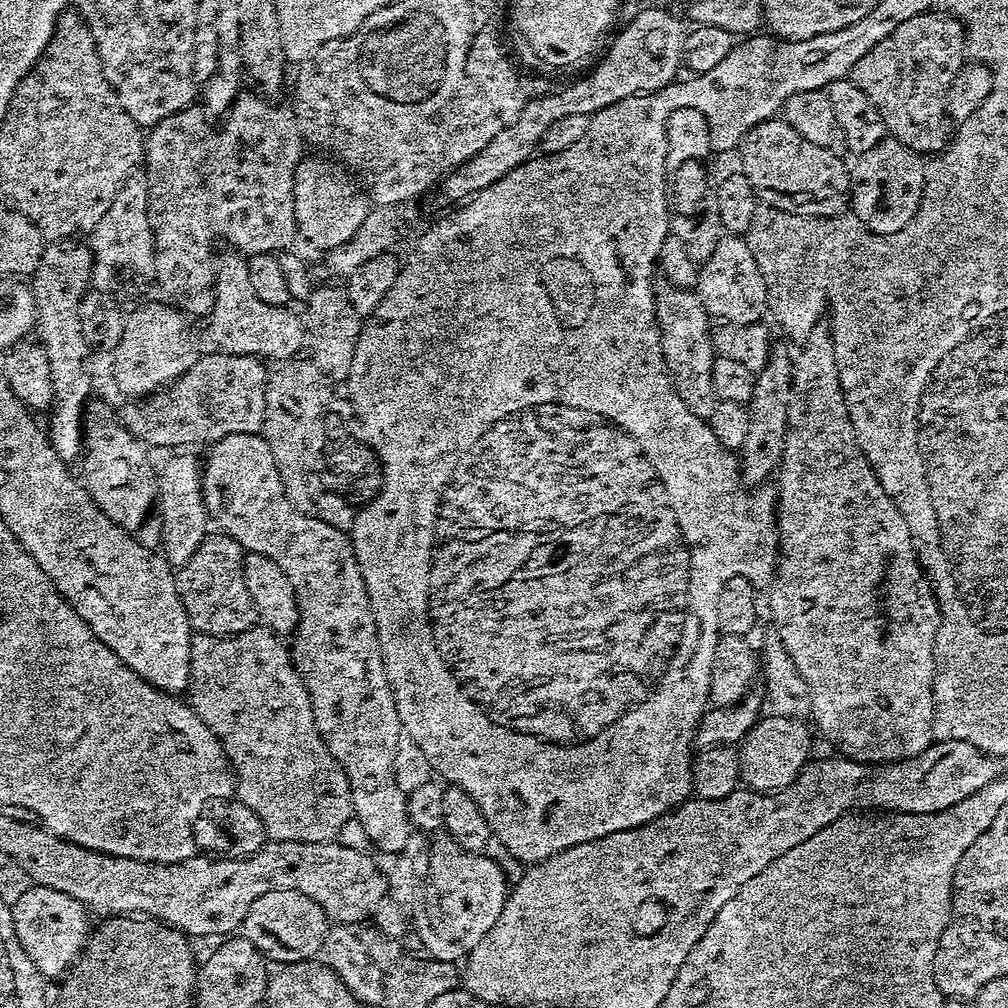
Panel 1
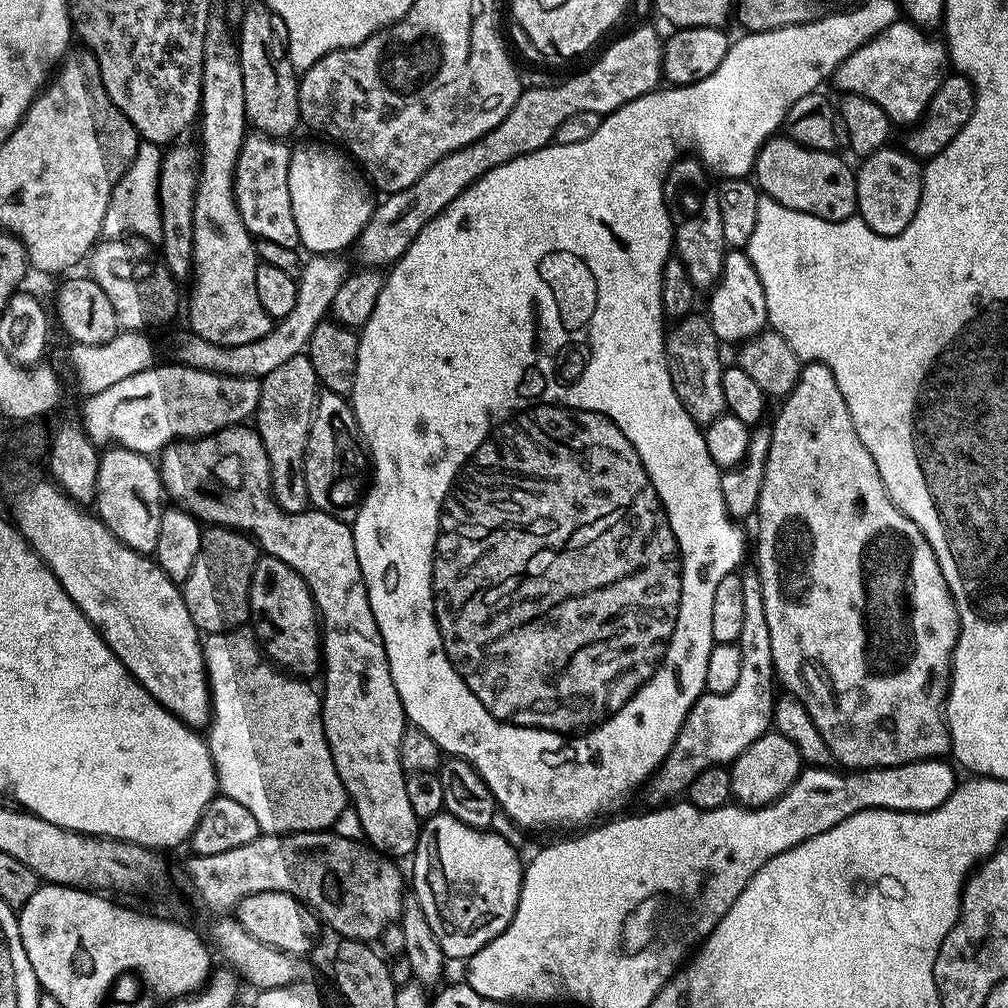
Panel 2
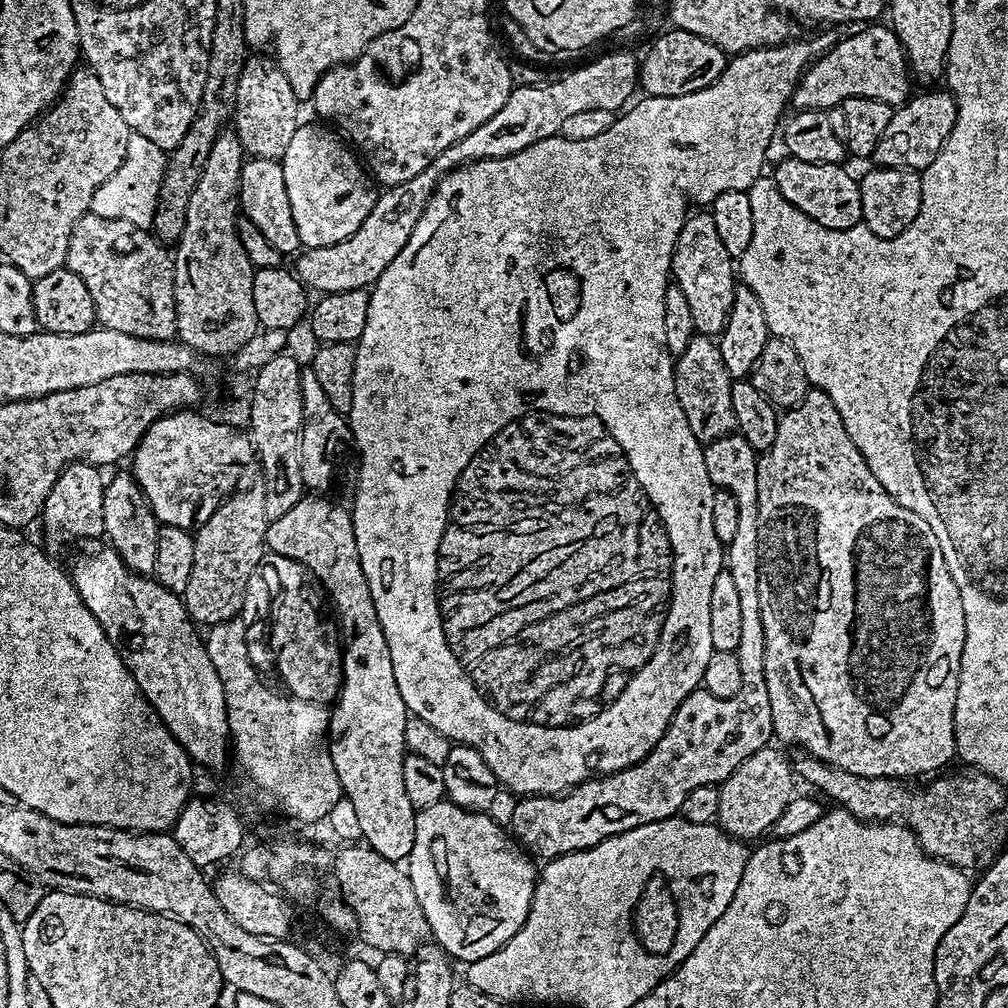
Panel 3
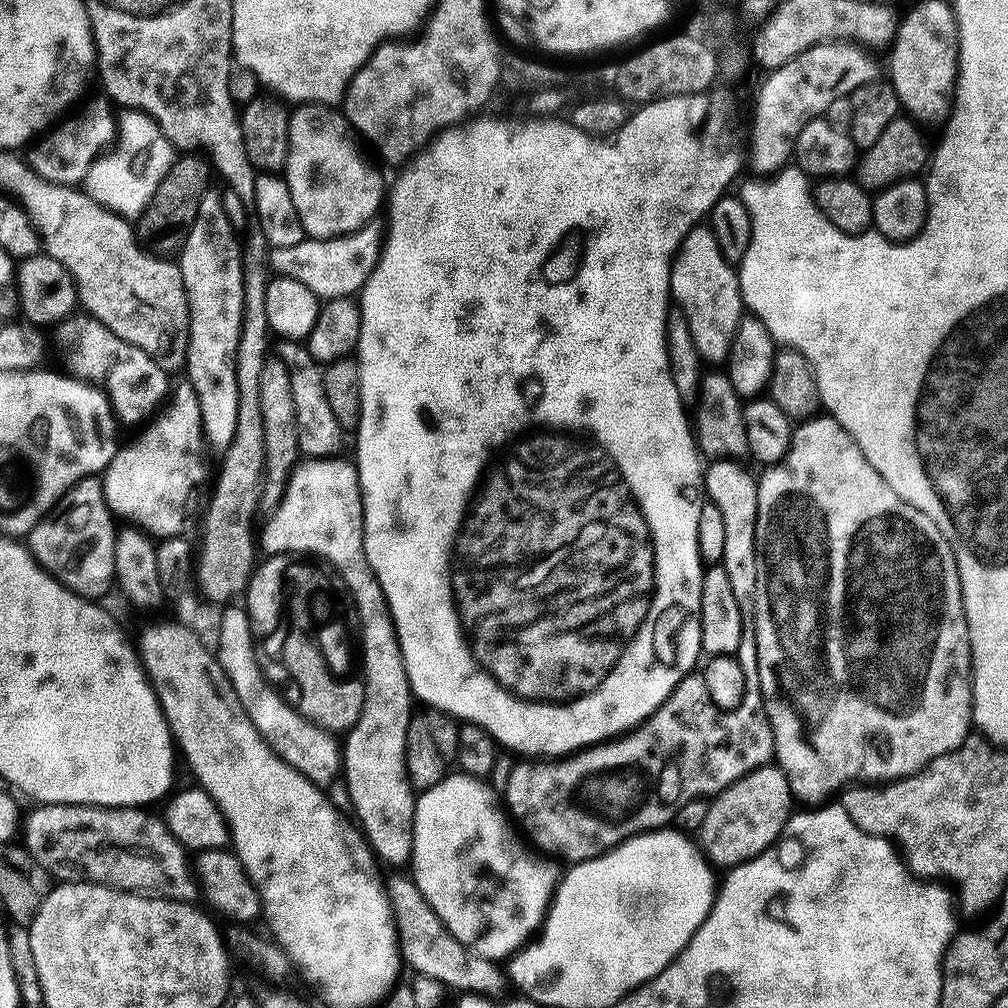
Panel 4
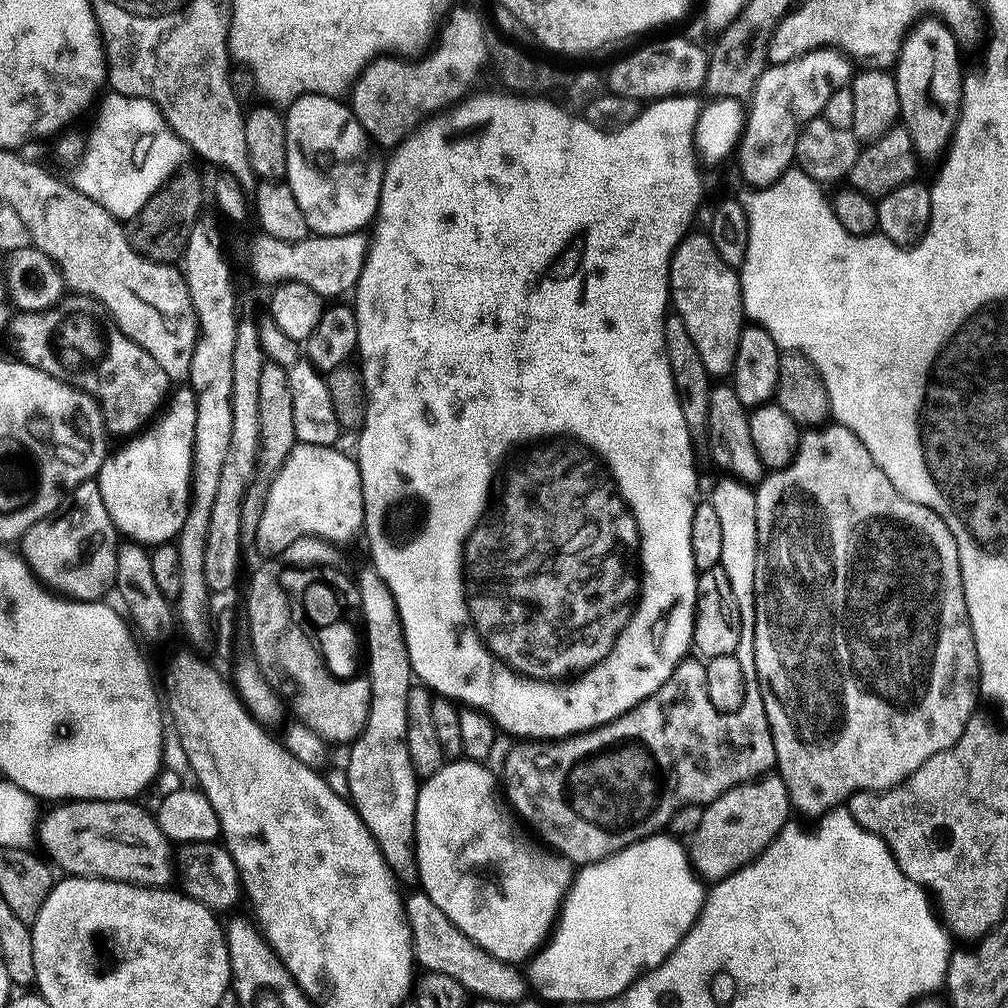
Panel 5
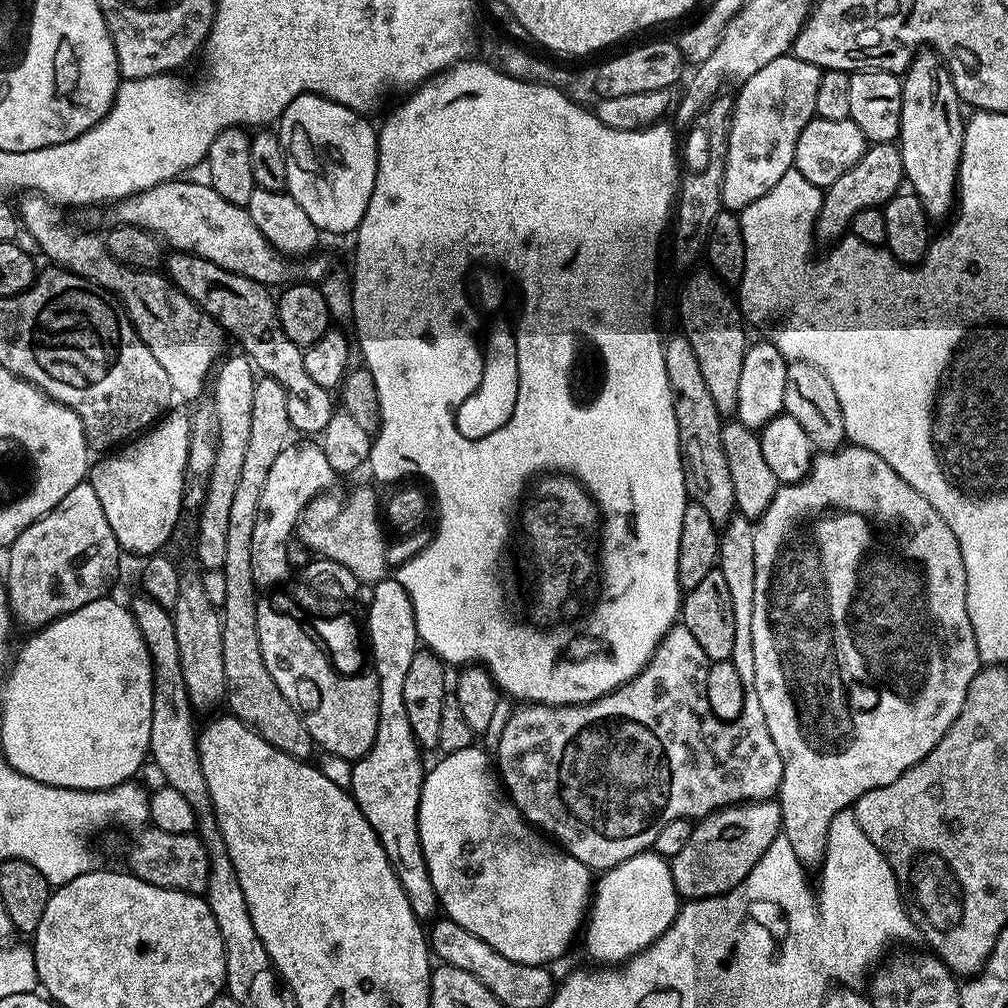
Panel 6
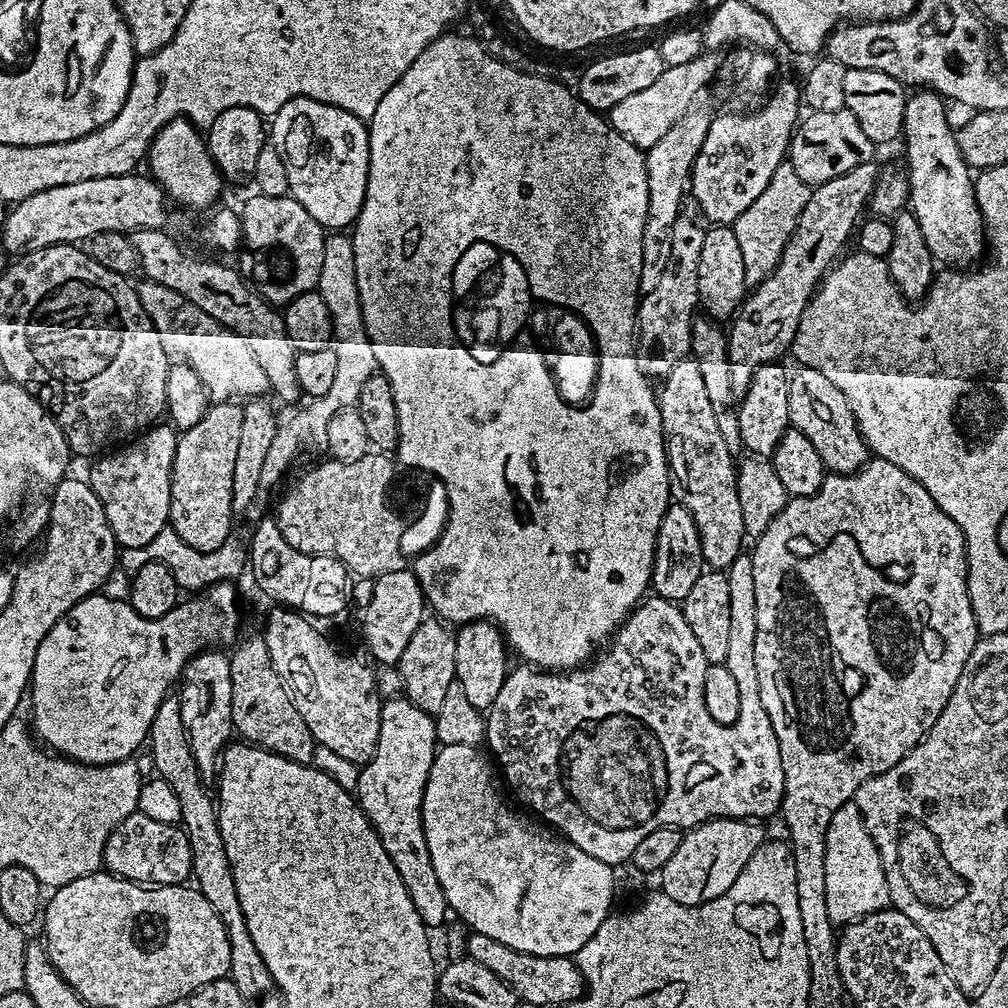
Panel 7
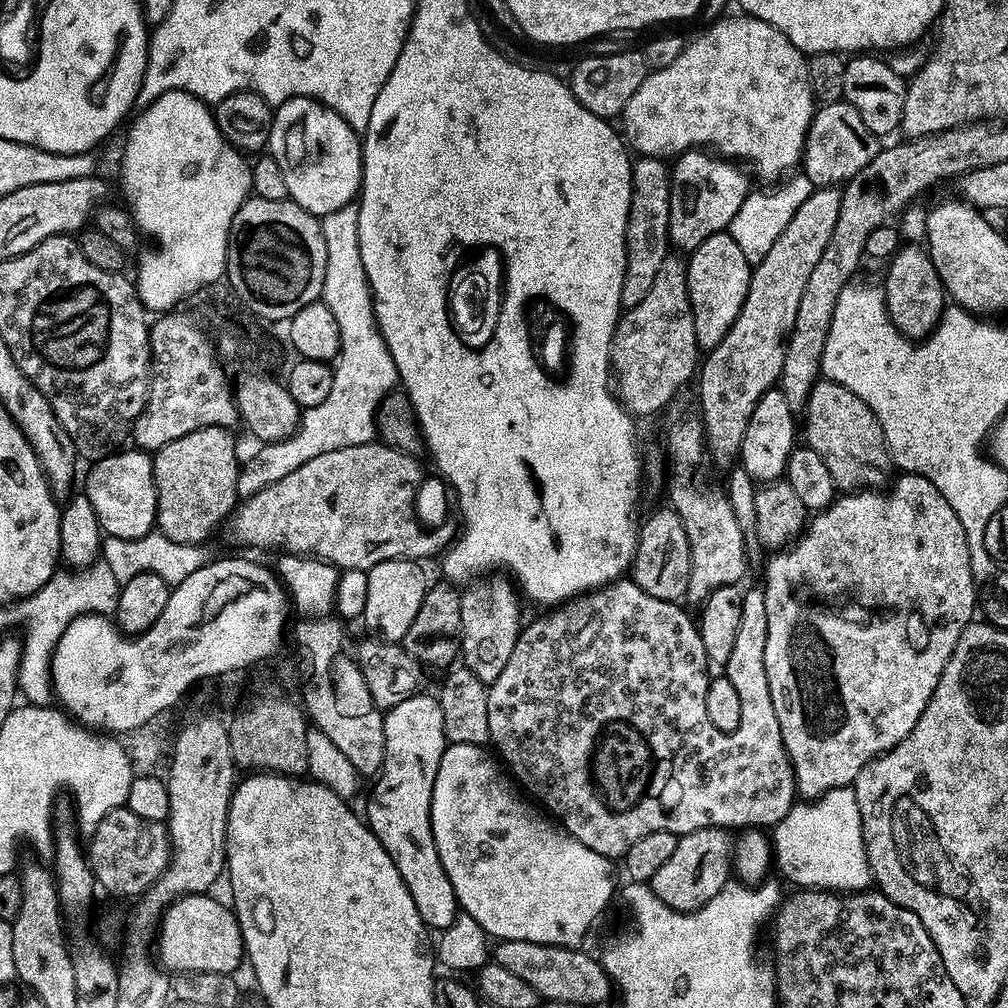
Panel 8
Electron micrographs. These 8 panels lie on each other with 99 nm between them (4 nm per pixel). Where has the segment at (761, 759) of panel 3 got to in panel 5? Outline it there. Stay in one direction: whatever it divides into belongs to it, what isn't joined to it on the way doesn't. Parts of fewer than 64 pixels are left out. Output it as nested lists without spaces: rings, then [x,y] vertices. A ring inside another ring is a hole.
[[[776,774],[765,775],[747,784],[736,784],[730,790],[726,790],[704,808],[702,823],[696,833],[690,837],[690,863],[696,875],[704,882],[724,880],[727,876],[734,875],[739,868],[746,867],[766,850],[770,841],[782,831],[785,824],[789,823],[788,812],[792,811],[793,807],[786,786]]]

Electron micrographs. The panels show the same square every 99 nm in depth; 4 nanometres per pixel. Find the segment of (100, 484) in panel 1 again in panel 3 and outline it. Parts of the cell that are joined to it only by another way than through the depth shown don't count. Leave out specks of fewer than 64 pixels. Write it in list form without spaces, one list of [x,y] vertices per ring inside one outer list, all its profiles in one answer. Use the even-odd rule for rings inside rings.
[[[131,474],[116,476],[104,485],[104,536],[110,541],[110,547],[120,555],[122,562],[132,572],[151,577],[158,551],[158,523],[152,508],[138,486],[136,477]]]

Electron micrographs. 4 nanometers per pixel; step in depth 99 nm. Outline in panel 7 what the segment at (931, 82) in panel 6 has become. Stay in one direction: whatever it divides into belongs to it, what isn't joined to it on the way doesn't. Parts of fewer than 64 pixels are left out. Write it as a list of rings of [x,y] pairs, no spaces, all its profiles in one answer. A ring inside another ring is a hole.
[[[931,90],[913,92],[916,93],[911,93],[906,102],[902,133],[904,156],[908,159],[907,207],[918,218],[926,246],[930,246],[937,265],[964,270],[975,265],[986,252],[984,219],[976,201],[974,176],[955,142],[954,124],[948,121],[944,109],[945,97]]]

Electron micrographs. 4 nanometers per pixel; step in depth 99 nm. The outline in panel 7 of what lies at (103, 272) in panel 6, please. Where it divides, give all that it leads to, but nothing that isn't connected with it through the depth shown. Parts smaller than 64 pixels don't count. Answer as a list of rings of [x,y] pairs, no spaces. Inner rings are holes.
[[[149,279],[143,283],[138,288],[140,301],[161,336],[162,346],[169,357],[192,367],[213,401],[232,402],[240,398],[236,396],[264,398],[269,395],[266,374],[241,336],[210,318],[206,310],[198,310],[198,306],[182,294]]]

